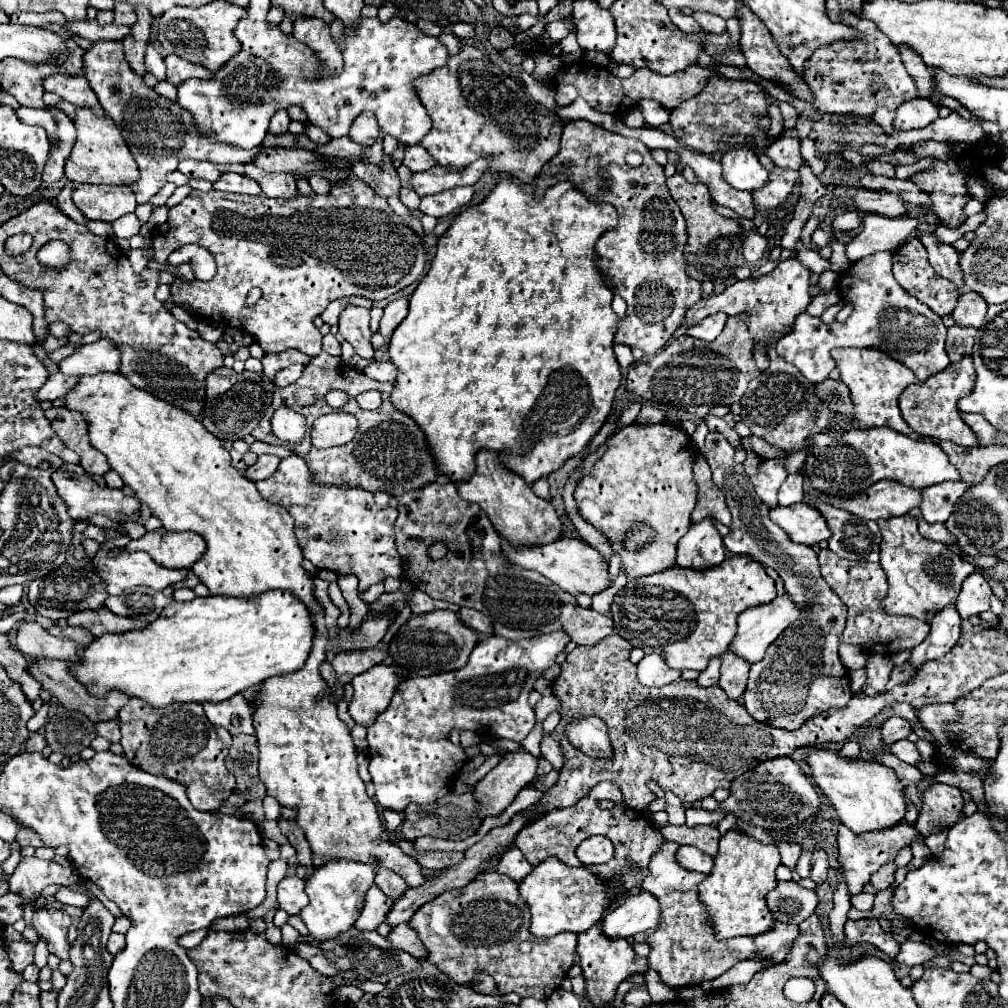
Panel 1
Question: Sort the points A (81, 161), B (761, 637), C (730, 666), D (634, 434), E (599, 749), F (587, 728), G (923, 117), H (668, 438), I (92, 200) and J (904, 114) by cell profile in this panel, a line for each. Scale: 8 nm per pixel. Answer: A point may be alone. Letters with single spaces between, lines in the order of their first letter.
A
B
C
D H
E F
G J
I

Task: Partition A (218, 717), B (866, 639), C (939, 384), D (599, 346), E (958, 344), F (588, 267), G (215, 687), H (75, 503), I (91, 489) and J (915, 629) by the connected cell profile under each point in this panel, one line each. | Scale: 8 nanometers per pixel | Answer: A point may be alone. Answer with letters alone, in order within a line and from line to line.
A
B J
C
D F
E
G
H I

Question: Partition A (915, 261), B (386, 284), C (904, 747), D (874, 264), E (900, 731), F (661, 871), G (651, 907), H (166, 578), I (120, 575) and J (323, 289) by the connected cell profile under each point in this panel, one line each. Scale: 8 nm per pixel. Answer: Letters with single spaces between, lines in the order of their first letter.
A
B J
C
D
E
F
G
H I

